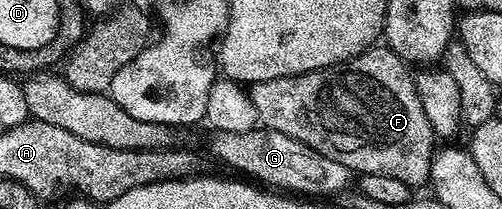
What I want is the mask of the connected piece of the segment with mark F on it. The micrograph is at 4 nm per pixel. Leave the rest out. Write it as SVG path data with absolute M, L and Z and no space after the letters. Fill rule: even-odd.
M371 46L356 58L331 68L256 82L249 85L248 93L261 127L280 130L280 134L288 134L288 138L296 138L296 142L304 142L304 146L312 146L312 150L320 150L320 154L328 154L328 158L344 162L351 173L400 178L400 182L418 190L430 179L436 137L432 126L428 126L428 117L424 114L420 98L416 98L414 78L406 61L400 59L390 47L378 47Z

